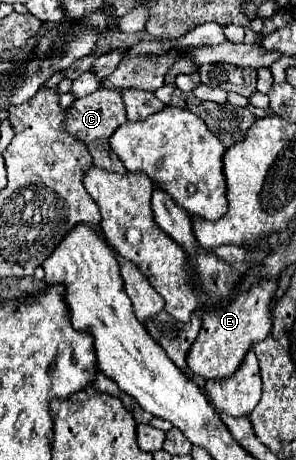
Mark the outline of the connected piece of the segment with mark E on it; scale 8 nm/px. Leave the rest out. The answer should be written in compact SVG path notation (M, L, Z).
M155 187L153 197L151 197L151 209L155 223L161 231L171 235L173 241L181 245L181 249L187 253L187 261L193 267L195 273L195 283L203 287L207 301L201 307L201 319L203 327L201 333L197 335L189 355L187 355L187 365L191 373L203 375L205 379L223 379L235 373L239 369L245 353L251 349L251 345L259 339L267 339L273 327L271 319L271 303L275 297L277 289L277 279L261 279L257 285L249 287L245 293L235 295L237 287L245 281L247 273L255 267L261 267L263 259L269 255L267 247L239 247L239 245L221 245L211 251L205 251L199 247L199 243L193 237L191 229L191 217L187 211L177 207L173 199Z

